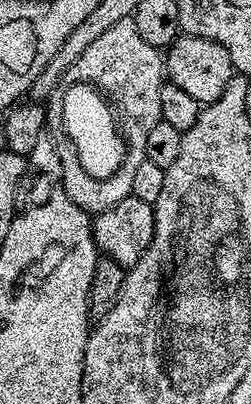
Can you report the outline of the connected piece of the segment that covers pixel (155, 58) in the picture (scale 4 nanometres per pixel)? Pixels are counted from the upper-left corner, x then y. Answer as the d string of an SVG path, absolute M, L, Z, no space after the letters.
M128 17L119 19L119 23L115 23L113 27L107 27L107 31L103 31L103 35L99 35L79 55L71 73L72 76L77 76L74 78L78 82L92 85L108 98L115 110L121 135L125 139L125 161L119 171L115 171L115 175L107 179L95 179L86 177L80 171L64 174L64 196L71 198L83 212L96 215L130 196L135 171L139 168L139 163L145 161L147 134L151 132L151 127L155 127L156 122L161 121L159 91L163 84L163 53L162 50L151 47L151 43L147 43L147 39L139 35L139 27L135 27L132 17Z

